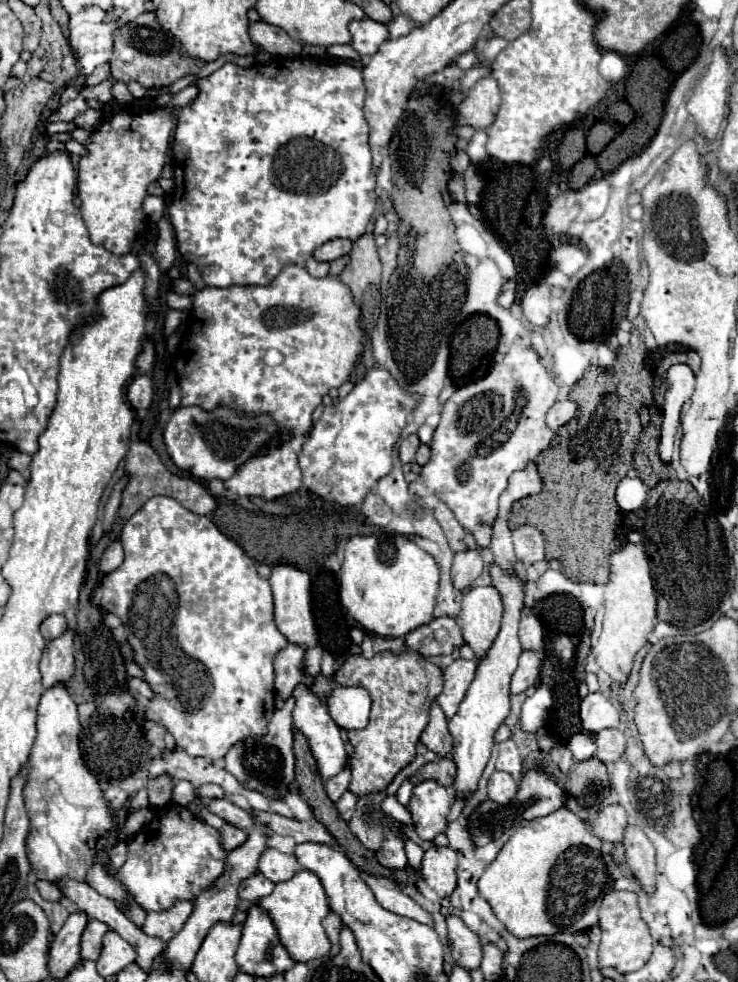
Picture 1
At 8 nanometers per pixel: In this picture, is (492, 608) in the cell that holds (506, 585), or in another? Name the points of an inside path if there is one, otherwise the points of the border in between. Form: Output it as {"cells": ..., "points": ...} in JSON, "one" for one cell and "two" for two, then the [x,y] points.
{"cells":"two","points":[[477,661],[486,656],[501,630],[504,607],[500,592],[493,585]]}

